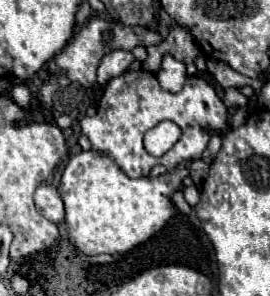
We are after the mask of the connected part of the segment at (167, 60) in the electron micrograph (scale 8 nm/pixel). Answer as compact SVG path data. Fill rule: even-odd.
M165 54L163 64L157 72L157 80L161 84L161 88L169 90L169 92L179 92L187 80L187 72L185 72L185 64L175 60L171 54Z

